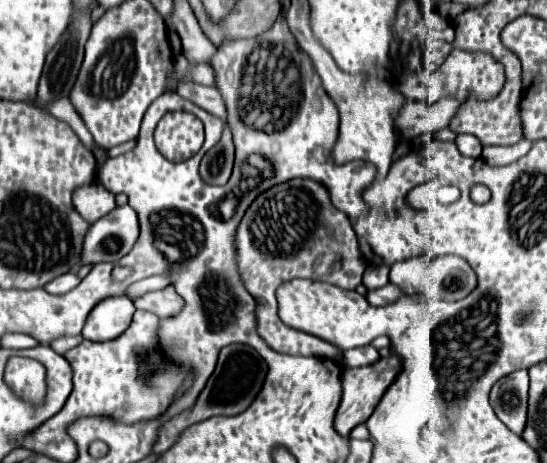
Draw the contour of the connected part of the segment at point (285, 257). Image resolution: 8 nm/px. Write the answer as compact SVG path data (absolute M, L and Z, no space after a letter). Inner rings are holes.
M293 178L279 186L263 192L247 210L245 218L239 224L237 232L237 264L239 274L247 292L257 302L257 332L259 336L277 352L299 354L299 356L317 356L317 358L337 358L343 354L337 346L319 340L305 332L295 332L287 328L277 316L275 290L293 278L323 280L335 284L343 290L355 290L361 284L365 272L363 254L359 250L357 234L351 220L333 206L331 196L323 184L309 178ZM323 254L339 256L339 270L331 274L317 274L315 262Z

